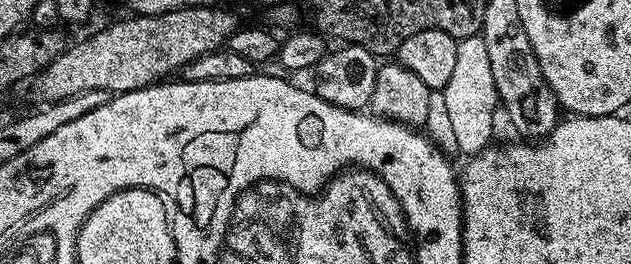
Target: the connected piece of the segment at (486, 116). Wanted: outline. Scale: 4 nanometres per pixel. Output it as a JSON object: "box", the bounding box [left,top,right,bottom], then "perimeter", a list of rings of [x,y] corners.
{"box":[442,34,499,158],"perimeter":[[[480,34],[458,41],[455,67],[442,92],[458,152],[468,158],[478,155],[493,141],[494,114],[498,112],[499,103],[492,79],[492,66],[489,65],[488,48]]]}

